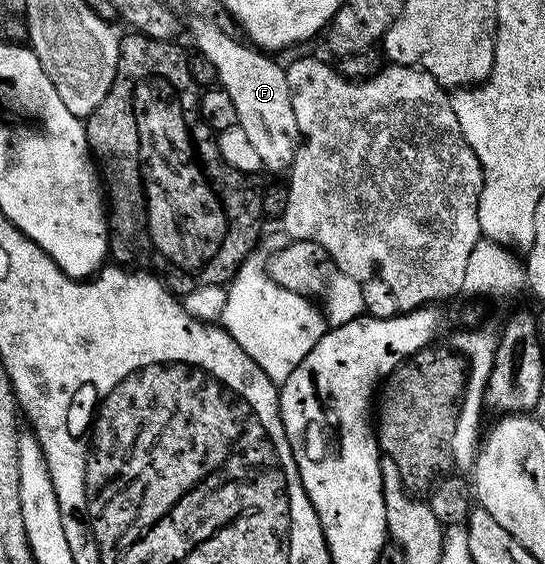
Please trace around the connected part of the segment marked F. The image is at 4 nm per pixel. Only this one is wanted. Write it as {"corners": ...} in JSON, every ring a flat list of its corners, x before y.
{"corners":[[190,17,188,21,187,30,193,33,193,42,197,45,194,46,196,53,207,56,207,60,214,64,218,85,227,91,228,96,234,101,238,126,245,131,247,140,254,145,262,167,275,174,286,173,289,167,293,165,294,152,297,150,301,133,296,123,295,110,291,105,290,85,287,84,284,67,271,59,274,57,271,57,268,53,246,44,240,37,227,36,227,32,215,28,215,24,211,24,207,20]]}

